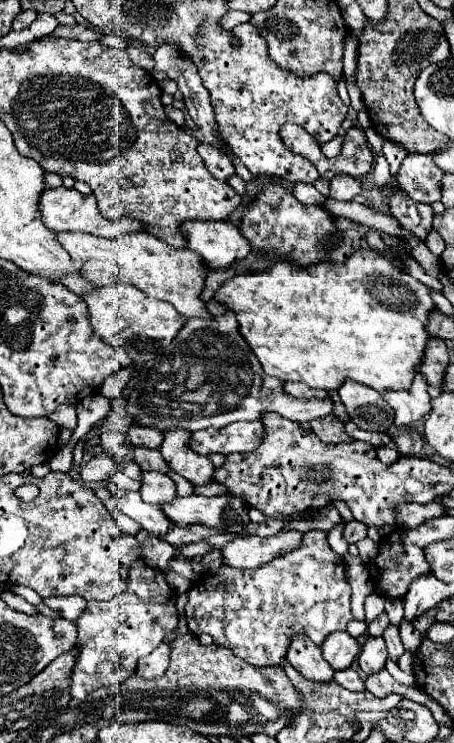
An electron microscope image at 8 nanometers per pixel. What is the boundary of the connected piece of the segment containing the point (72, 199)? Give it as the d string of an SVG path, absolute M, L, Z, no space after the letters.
M65 186L55 188L55 190L43 190L43 194L39 198L39 210L41 210L43 224L51 232L87 232L87 234L101 236L101 238L113 238L123 232L141 232L143 230L143 224L137 220L123 218L119 222L111 222L111 220L101 218L101 214L97 212L97 202L95 202L93 194L83 196L77 190L73 190L73 188L69 190Z

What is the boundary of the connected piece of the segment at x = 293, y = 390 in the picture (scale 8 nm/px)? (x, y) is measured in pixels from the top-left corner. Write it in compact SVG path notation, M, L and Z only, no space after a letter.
M283 382L283 392L295 398L327 398L325 390L313 390L303 382Z

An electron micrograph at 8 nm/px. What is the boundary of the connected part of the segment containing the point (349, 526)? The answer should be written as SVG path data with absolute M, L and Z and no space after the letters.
M357 520L347 522L345 524L345 538L347 538L349 544L355 544L355 542L367 538L367 526L361 524L361 522L357 522Z

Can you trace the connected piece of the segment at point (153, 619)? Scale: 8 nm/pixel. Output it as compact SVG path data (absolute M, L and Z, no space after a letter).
M137 560L131 568L127 590L107 602L89 602L77 620L79 656L71 672L71 696L85 700L85 696L101 686L121 684L135 674L139 658L151 654L163 642L165 634L175 628L175 592L165 582L165 574Z

